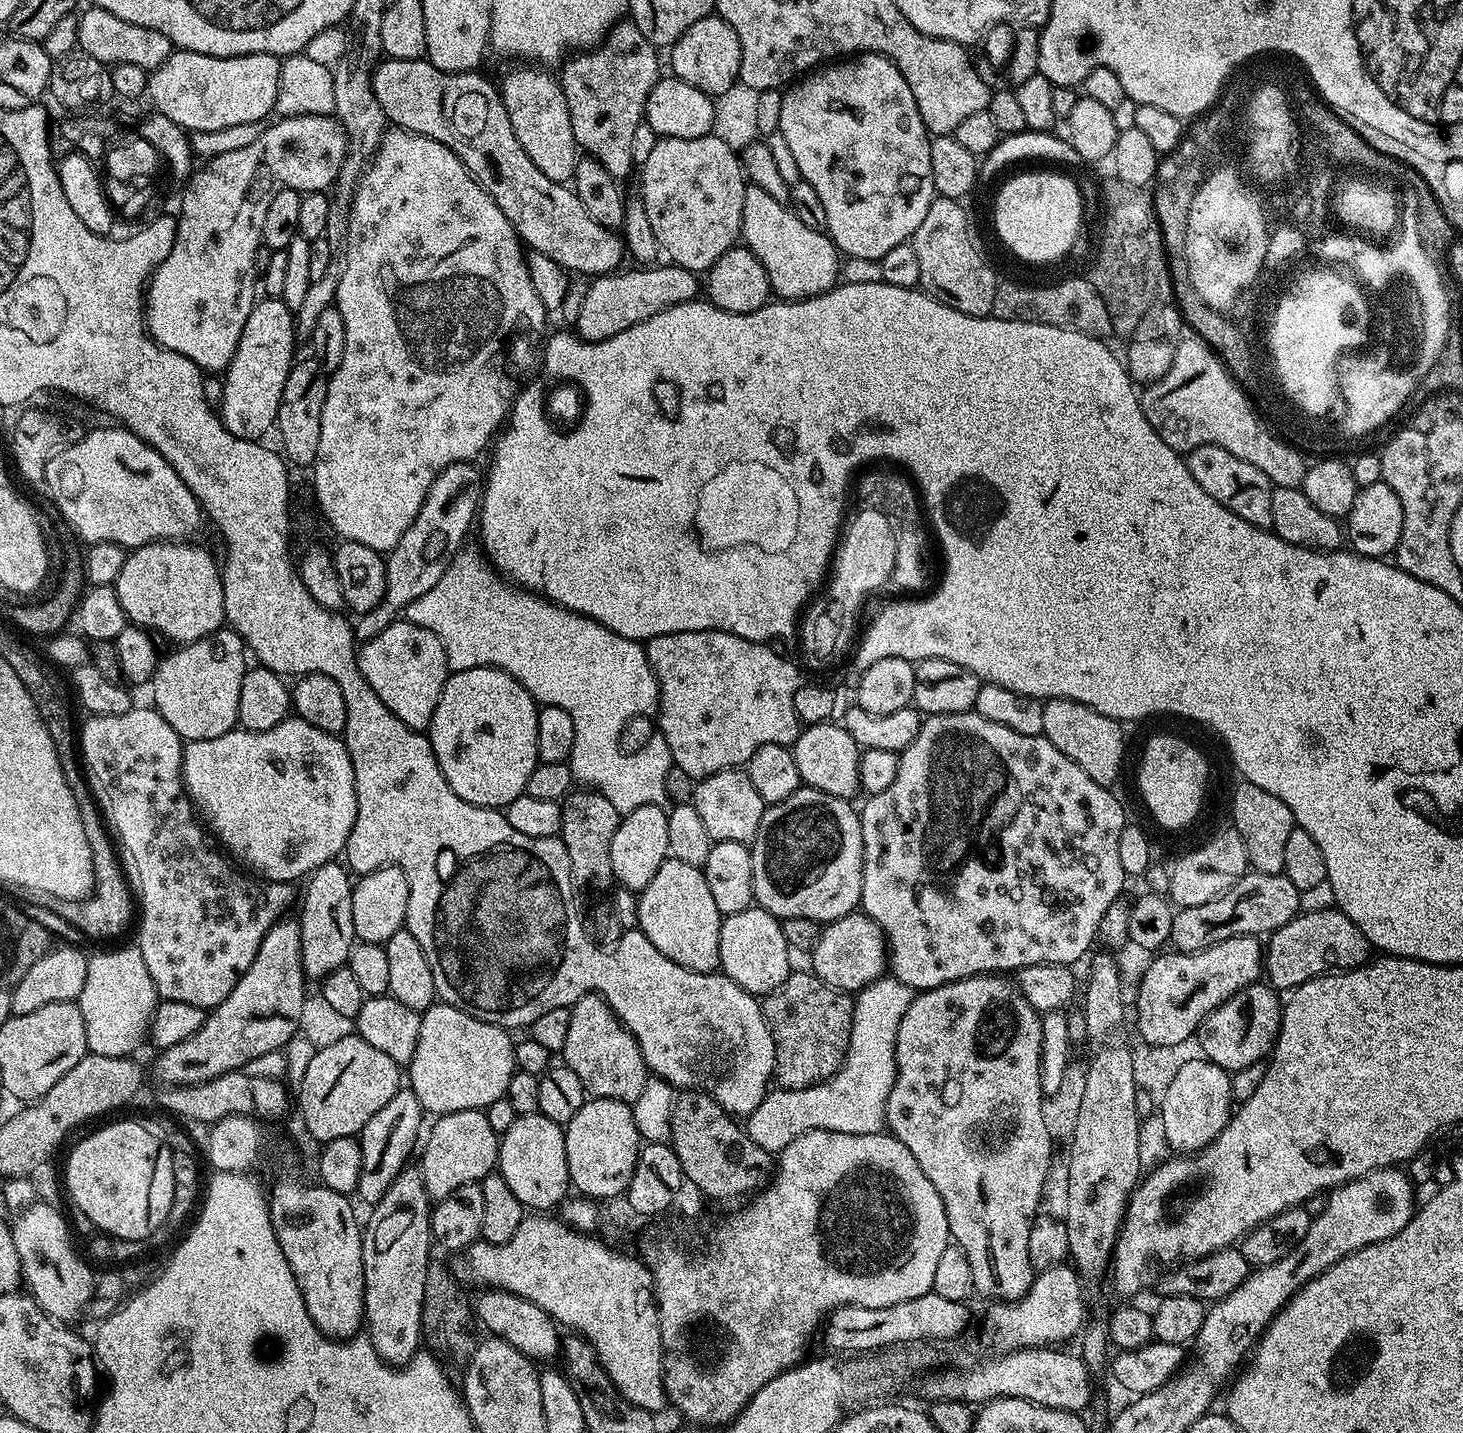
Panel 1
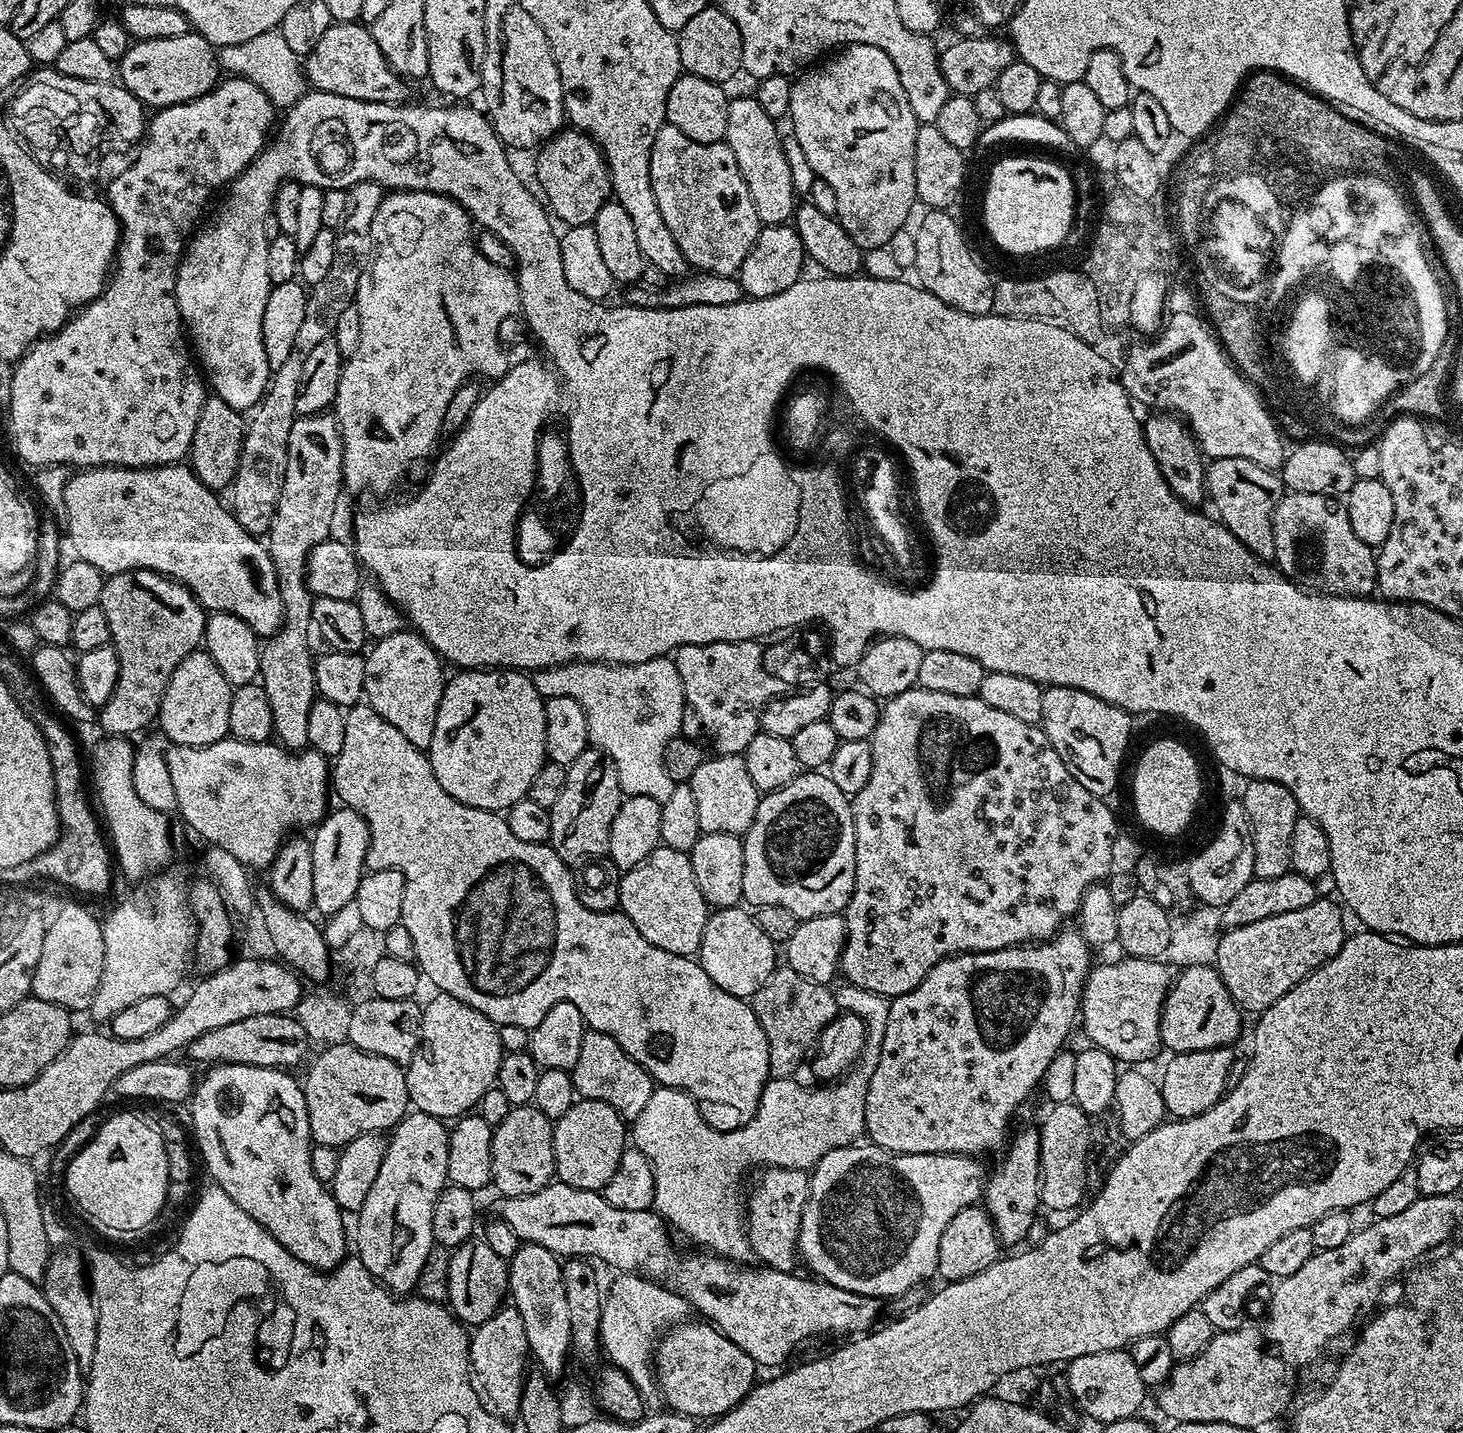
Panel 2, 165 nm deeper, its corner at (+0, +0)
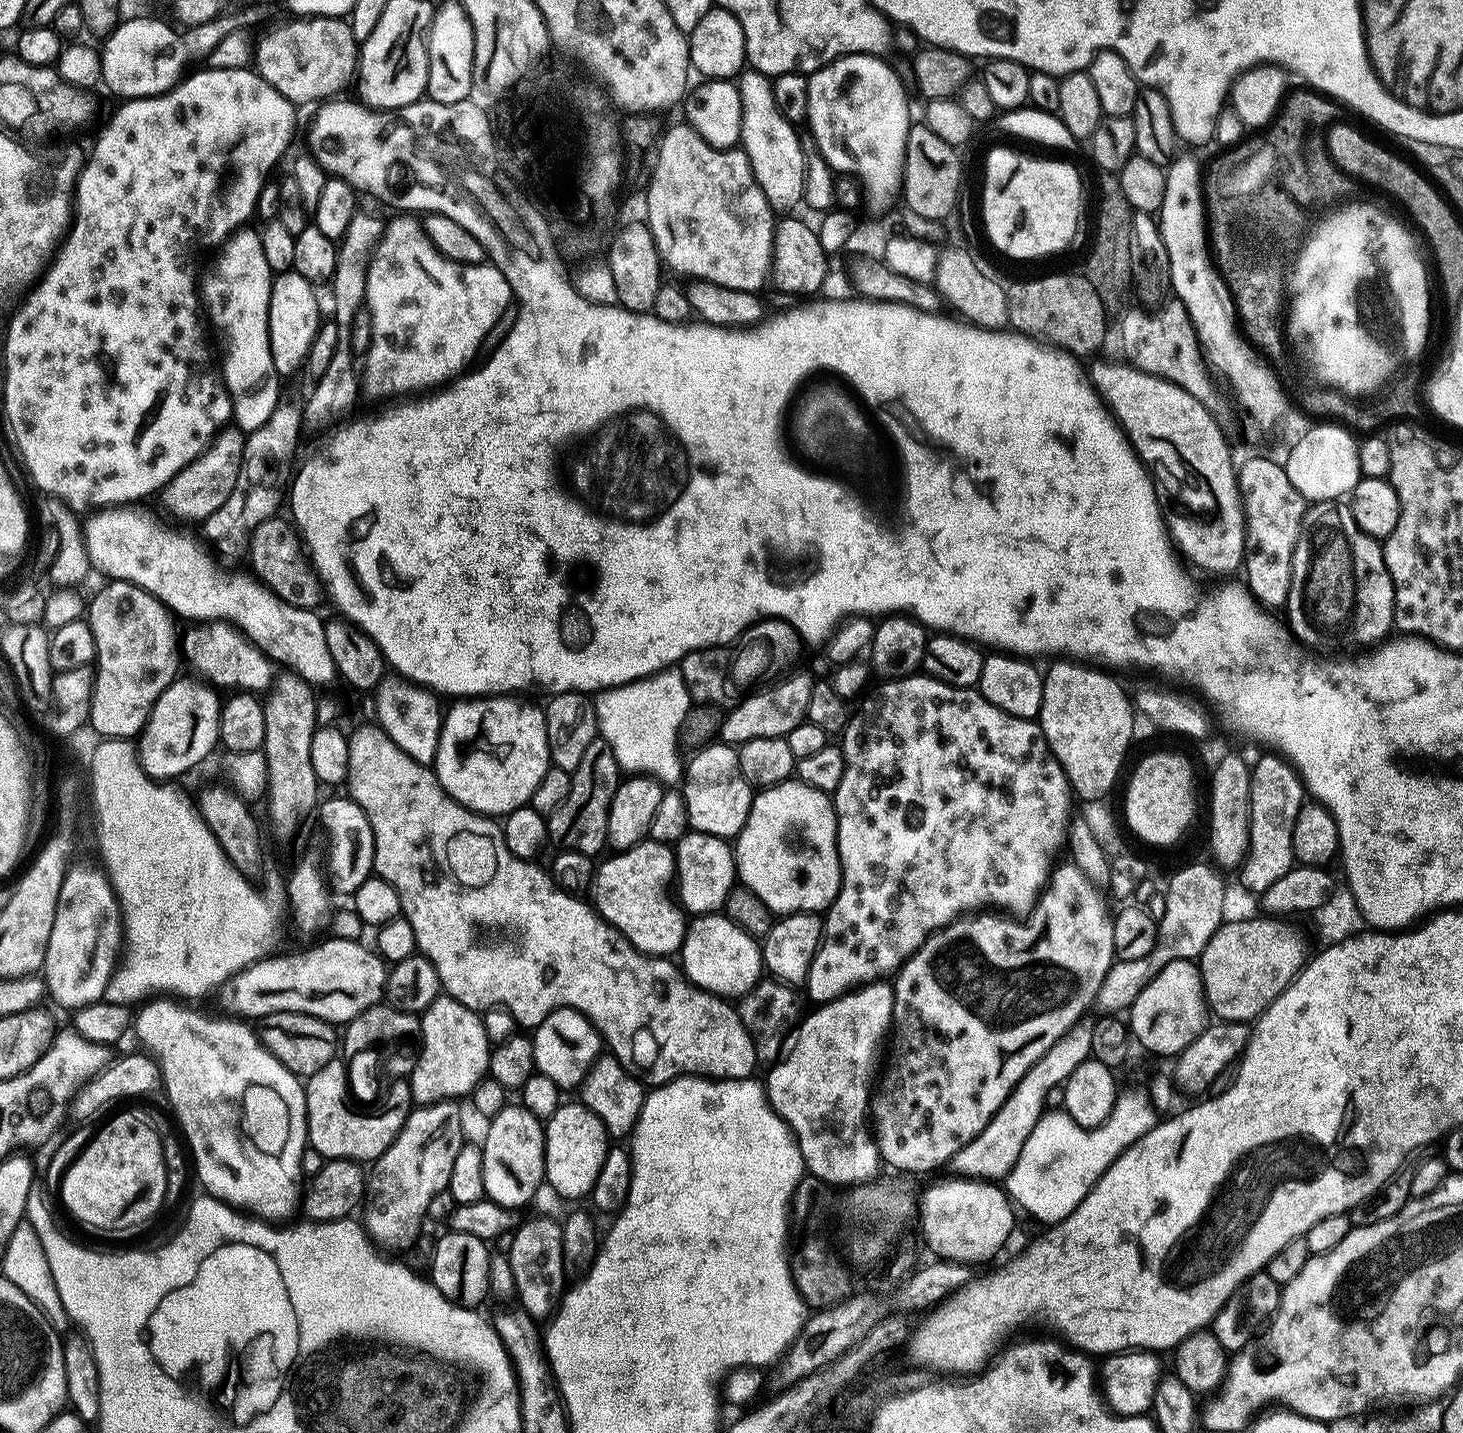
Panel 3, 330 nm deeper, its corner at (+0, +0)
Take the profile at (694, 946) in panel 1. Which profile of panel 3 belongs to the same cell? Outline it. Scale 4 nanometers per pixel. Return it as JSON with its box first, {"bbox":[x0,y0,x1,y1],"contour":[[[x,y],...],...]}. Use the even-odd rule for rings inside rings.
{"bbox":[590,838,686,958],"contour":[[[645,838],[634,845],[633,848],[616,850],[611,855],[612,857],[609,860],[601,859],[595,865],[590,885],[593,900],[591,900],[591,903],[600,919],[616,928],[638,951],[644,952],[648,956],[668,958],[679,953],[680,945],[684,943],[686,916],[674,903],[673,897],[672,900],[668,897],[668,888],[670,892],[670,885],[673,883],[676,874],[675,851],[669,845],[651,838]]]}

